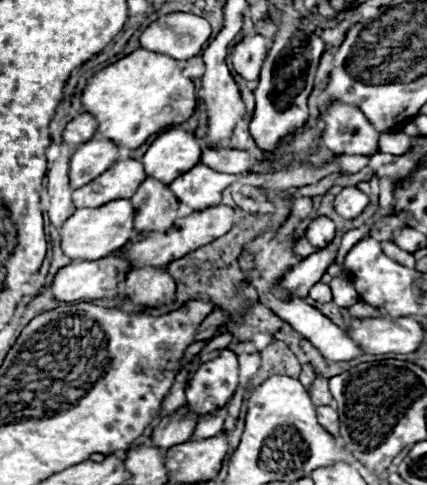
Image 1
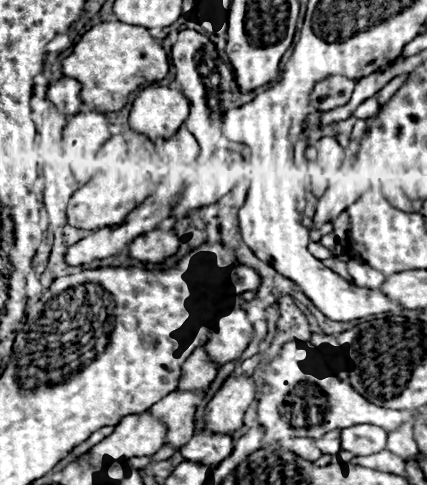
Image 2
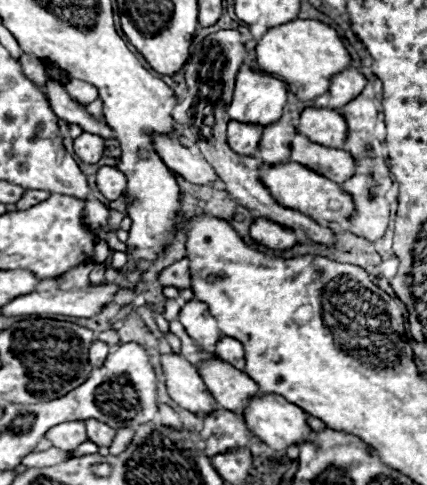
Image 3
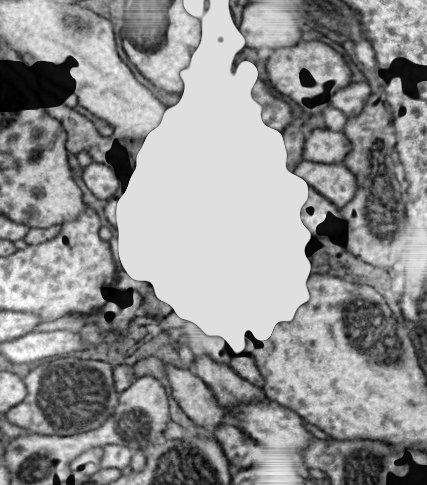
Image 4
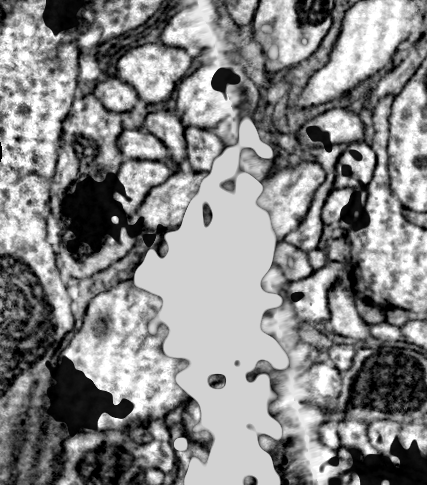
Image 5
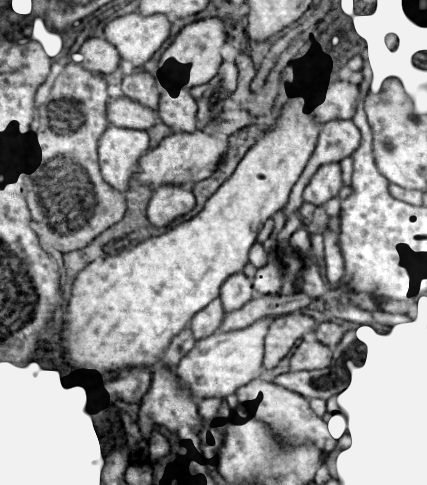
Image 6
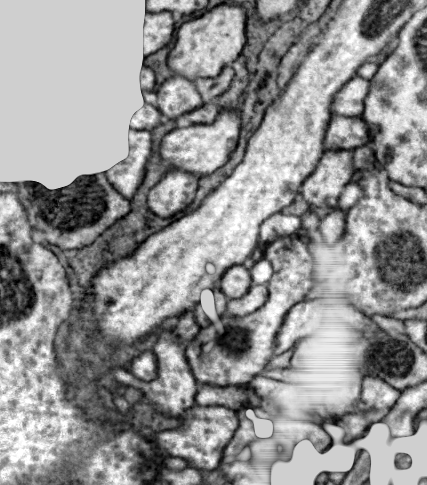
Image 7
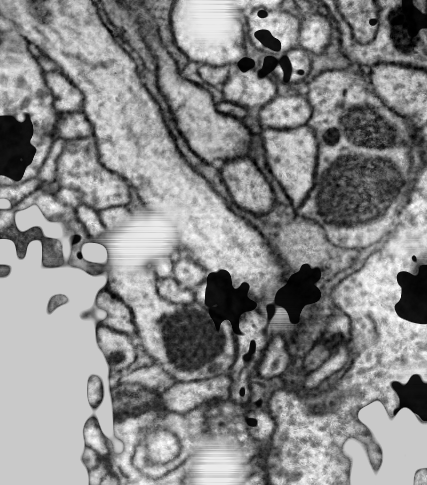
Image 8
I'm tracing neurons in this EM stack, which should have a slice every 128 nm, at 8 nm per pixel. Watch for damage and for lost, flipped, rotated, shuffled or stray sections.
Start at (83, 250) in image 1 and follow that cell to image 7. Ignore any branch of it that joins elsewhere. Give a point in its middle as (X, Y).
(197, 150)

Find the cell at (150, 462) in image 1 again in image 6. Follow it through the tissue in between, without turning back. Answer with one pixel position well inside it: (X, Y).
(262, 305)

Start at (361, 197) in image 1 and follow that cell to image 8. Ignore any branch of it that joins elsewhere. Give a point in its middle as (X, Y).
(74, 126)

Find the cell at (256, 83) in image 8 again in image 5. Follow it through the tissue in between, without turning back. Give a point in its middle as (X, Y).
(204, 150)

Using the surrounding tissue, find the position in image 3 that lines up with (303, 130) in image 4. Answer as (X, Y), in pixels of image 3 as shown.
(293, 105)

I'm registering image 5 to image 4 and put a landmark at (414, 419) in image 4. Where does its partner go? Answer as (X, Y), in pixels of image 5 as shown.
(52, 426)

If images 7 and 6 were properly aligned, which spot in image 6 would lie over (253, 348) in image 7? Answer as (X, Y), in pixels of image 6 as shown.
(253, 348)

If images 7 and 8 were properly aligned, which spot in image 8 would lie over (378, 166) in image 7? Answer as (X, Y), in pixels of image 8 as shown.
(48, 166)

